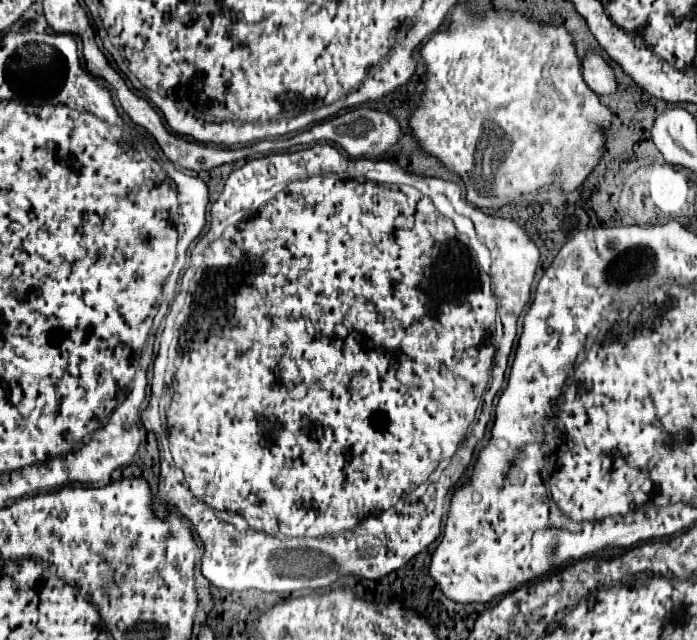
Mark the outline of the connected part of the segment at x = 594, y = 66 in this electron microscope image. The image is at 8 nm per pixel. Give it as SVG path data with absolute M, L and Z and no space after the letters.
M586 51L582 59L584 81L596 95L612 95L616 93L616 77L612 67L604 61L604 57L596 51Z

